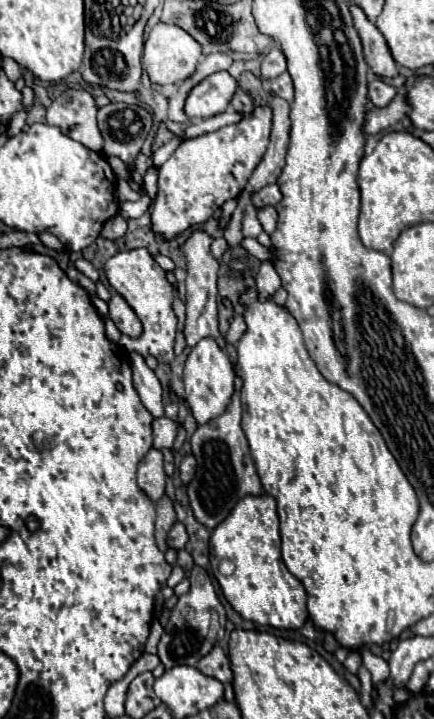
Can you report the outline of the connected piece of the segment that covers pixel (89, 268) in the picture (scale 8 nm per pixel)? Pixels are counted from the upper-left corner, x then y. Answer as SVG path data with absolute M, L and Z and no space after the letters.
M81 258L81 260L77 260L77 262L75 262L75 268L77 268L79 272L83 272L87 278L91 278L93 282L97 282L97 280L99 280L97 270L95 270L95 268L93 268L93 264L91 264L91 262L87 262L87 260L83 260L83 258Z

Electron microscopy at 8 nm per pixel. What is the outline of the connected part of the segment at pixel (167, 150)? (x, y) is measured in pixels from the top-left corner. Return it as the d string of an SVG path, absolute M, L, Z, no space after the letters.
M175 136L173 139L171 139L174 140L174 143L170 141L154 151L152 156L153 165L156 168L159 168L159 166L164 164L177 149L183 139L184 138L182 136Z

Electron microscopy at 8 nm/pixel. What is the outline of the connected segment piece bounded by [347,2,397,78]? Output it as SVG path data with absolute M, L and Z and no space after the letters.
M347 2L347 4L351 10L351 16L353 16L355 30L363 42L365 62L369 64L371 72L379 74L379 76L389 76L389 78L397 76L397 64L395 64L395 60L389 52L389 46L387 46L383 34L379 32L379 28L365 18L365 12L361 10L359 4L355 4L355 2Z

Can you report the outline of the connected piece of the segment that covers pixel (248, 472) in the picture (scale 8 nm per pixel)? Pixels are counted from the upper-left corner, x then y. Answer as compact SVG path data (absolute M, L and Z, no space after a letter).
M241 378L235 380L235 394L225 414L199 426L191 436L193 456L197 458L197 474L187 484L187 496L189 496L189 504L193 508L195 518L209 530L217 528L241 498L249 494L253 496L263 494L263 486L259 482L255 462L251 460L251 454L249 454L247 438L241 430L239 390L241 390Z

